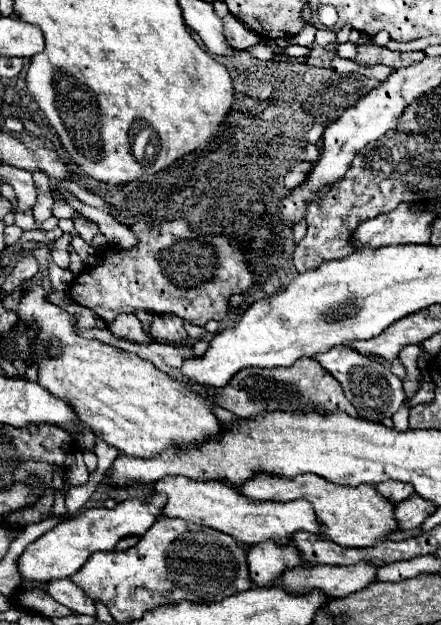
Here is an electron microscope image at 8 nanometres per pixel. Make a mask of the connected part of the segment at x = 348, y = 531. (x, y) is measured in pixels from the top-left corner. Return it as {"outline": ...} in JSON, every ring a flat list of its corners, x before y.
{"outline":[[256,472,252,478,248,478,240,486,232,486,236,492,240,492,244,498,254,502,290,502,296,498,304,498,314,506,320,534,340,546,346,548,364,548,374,546,378,540,384,540,388,532,398,530,398,524,394,520,394,504,380,496,374,486,360,484,356,488,332,484,316,474,300,474,296,478,284,478,276,474]]}

